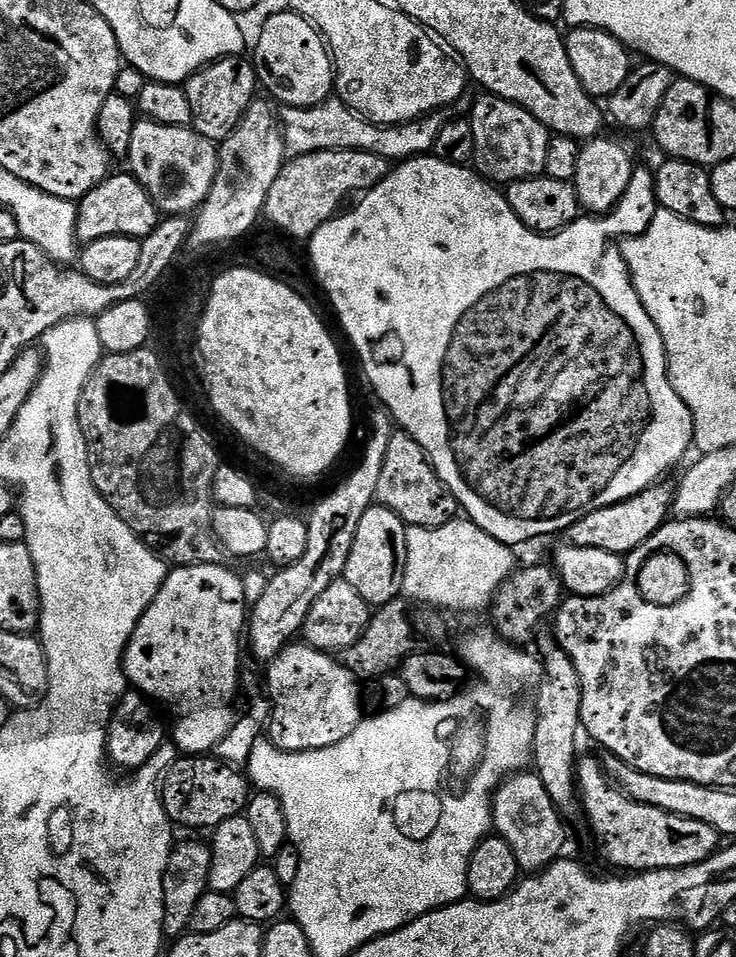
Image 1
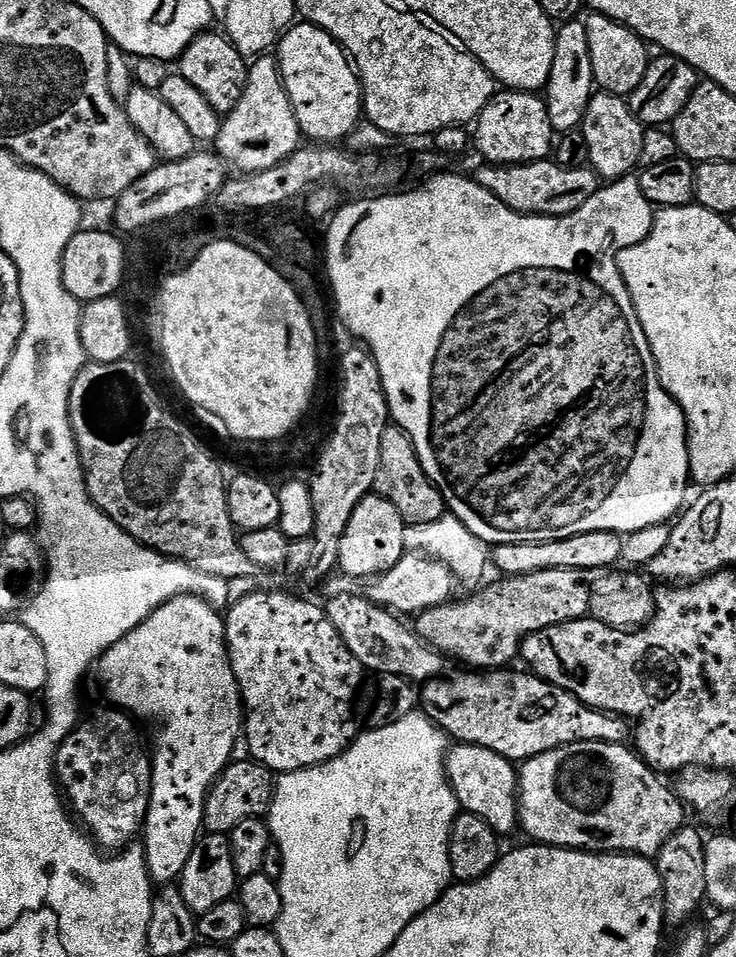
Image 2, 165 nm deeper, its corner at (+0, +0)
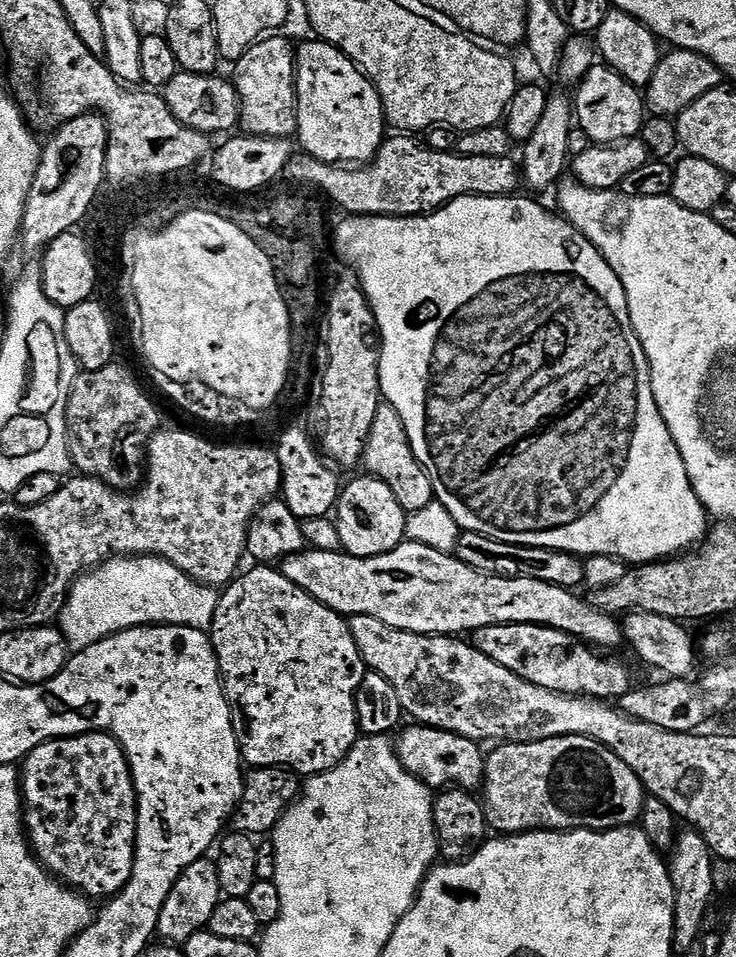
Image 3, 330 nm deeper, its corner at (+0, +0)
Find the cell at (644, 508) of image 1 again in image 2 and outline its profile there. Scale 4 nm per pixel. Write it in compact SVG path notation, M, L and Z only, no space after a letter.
M587 532L574 534L570 538L551 540L550 542L514 542L498 544L491 549L490 564L505 577L525 576L538 570L608 570L621 559L623 539L614 532Z

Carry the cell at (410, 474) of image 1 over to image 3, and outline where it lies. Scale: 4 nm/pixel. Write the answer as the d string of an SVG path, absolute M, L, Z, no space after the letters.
M382 402L378 406L378 414L374 414L374 426L370 426L370 438L364 447L362 468L367 475L375 476L377 480L390 486L394 498L398 498L398 506L402 506L405 514L422 510L436 500L430 478L410 446L406 426L402 426L398 410L394 410L394 406L390 406L387 402Z

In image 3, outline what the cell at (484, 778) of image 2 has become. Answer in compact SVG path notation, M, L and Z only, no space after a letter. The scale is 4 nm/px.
M413 723L411 727L405 727L394 740L396 757L410 774L433 790L443 790L449 786L476 790L483 785L486 752L480 749L483 747L477 741L423 724Z

